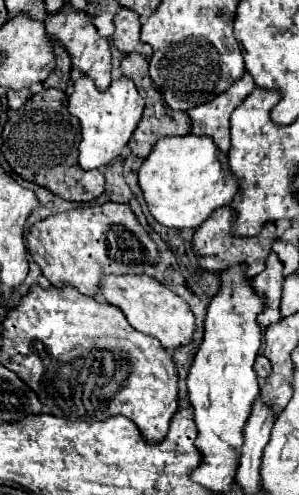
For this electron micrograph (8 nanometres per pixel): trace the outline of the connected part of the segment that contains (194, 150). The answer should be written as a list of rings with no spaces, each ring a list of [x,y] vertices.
[[[170,136],[154,144],[138,170],[138,184],[150,214],[166,228],[198,228],[216,208],[230,204],[238,192],[232,172],[218,162],[218,148],[208,136]]]

